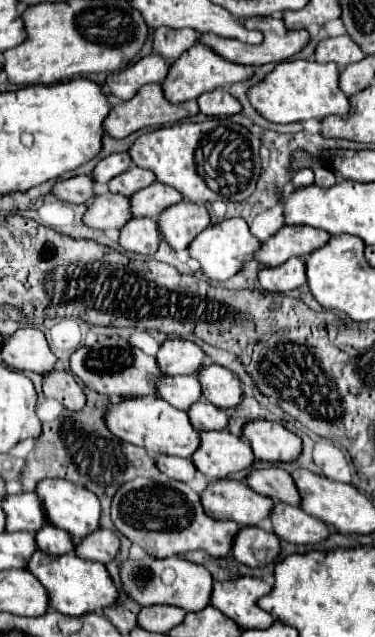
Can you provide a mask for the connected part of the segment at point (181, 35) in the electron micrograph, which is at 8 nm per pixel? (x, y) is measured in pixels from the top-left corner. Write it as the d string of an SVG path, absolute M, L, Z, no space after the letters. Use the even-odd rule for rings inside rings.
M161 26L155 30L153 52L161 54L169 62L175 62L193 44L197 44L197 32L195 30L167 30L165 26Z

